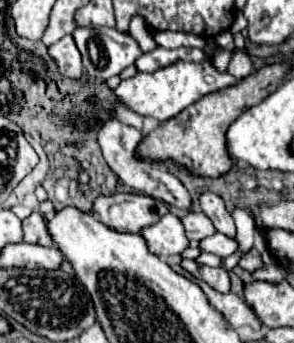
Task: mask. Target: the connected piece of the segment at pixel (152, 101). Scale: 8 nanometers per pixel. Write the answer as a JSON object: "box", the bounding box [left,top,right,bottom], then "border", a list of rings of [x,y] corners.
{"box":[114,60,236,122],"border":[[[206,60],[202,64],[176,62],[176,64],[170,64],[170,66],[162,68],[162,70],[156,70],[152,74],[138,72],[134,78],[122,80],[120,86],[114,90],[114,94],[120,98],[120,102],[128,110],[132,110],[132,112],[136,112],[140,116],[156,118],[158,122],[166,122],[172,116],[180,114],[190,104],[198,102],[202,96],[218,92],[218,90],[234,86],[234,84],[236,84],[236,78],[230,76],[228,72],[226,74],[216,72],[214,66],[212,66],[212,60]]]}

